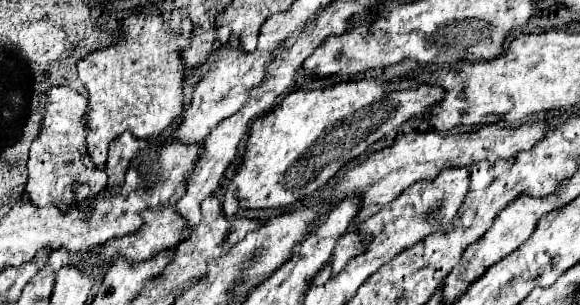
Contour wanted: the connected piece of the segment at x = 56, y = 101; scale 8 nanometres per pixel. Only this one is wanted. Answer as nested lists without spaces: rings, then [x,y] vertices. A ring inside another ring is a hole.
[[[52,87],[46,91],[46,113],[42,119],[42,129],[40,129],[38,137],[34,139],[34,143],[30,145],[30,159],[28,159],[26,197],[30,199],[32,205],[60,205],[64,209],[70,209],[76,205],[90,203],[90,199],[94,199],[96,195],[100,195],[106,189],[106,173],[100,171],[92,163],[88,149],[86,149],[86,127],[82,123],[82,115],[86,113],[86,109],[88,109],[88,99],[70,87]],[[74,181],[82,181],[82,183],[90,185],[90,189],[92,189],[90,199],[86,199],[82,203],[74,201],[74,195],[72,195],[72,183]]]

